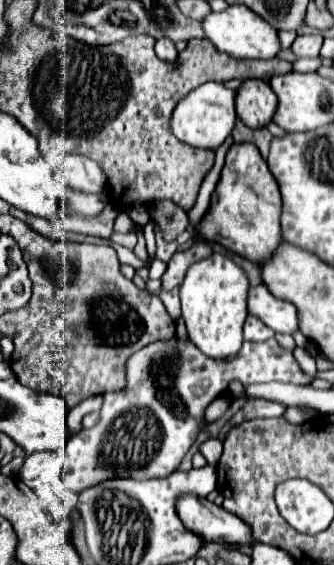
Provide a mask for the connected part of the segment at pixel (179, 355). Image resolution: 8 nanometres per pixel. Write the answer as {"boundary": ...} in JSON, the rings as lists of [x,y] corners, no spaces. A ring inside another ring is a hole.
{"boundary":[[[173,337],[173,339],[171,339],[171,341],[159,341],[159,343],[149,343],[149,345],[147,345],[147,347],[143,347],[143,349],[139,349],[139,351],[135,351],[135,353],[133,353],[133,355],[131,355],[131,357],[129,357],[129,359],[127,359],[127,363],[125,363],[125,375],[127,375],[127,385],[125,385],[125,389],[123,389],[123,391],[117,391],[117,393],[105,393],[105,395],[103,395],[103,405],[101,405],[101,411],[99,411],[99,413],[101,413],[101,417],[99,417],[99,421],[97,421],[97,423],[95,423],[95,425],[93,425],[93,427],[91,427],[91,429],[81,429],[81,431],[79,431],[79,433],[77,433],[77,435],[75,435],[75,437],[77,437],[77,439],[71,439],[71,441],[69,441],[69,445],[67,445],[67,451],[69,451],[69,457],[71,457],[71,469],[67,469],[67,473],[71,473],[71,475],[69,475],[69,479],[67,479],[67,480],[62,480],[62,475],[63,475],[63,468],[64,468],[64,467],[65,467],[65,466],[67,466],[67,464],[68,464],[68,463],[70,463],[70,460],[69,460],[69,458],[67,458],[67,457],[66,457],[66,454],[65,454],[65,453],[56,453],[56,452],[51,452],[51,453],[49,453],[49,455],[50,455],[50,456],[48,456],[48,462],[49,462],[49,467],[48,467],[48,468],[47,468],[47,475],[45,475],[45,476],[42,476],[42,478],[41,478],[41,477],[37,477],[37,478],[35,478],[35,479],[33,479],[33,480],[32,480],[32,481],[33,481],[33,484],[35,484],[35,486],[36,486],[36,485],[37,485],[37,487],[36,487],[36,488],[35,488],[35,489],[33,489],[33,491],[35,491],[35,492],[38,492],[38,488],[39,488],[39,487],[41,487],[41,485],[38,485],[38,484],[41,484],[41,483],[38,483],[38,478],[39,478],[39,479],[40,479],[40,480],[42,480],[42,481],[44,481],[44,480],[45,480],[45,479],[48,479],[48,504],[52,504],[52,512],[54,512],[54,515],[59,515],[59,517],[65,517],[65,515],[67,515],[67,513],[68,513],[68,517],[71,517],[71,523],[72,523],[72,515],[74,515],[74,514],[75,514],[75,512],[70,512],[70,511],[71,511],[71,510],[73,510],[73,509],[74,509],[74,508],[73,508],[73,492],[75,492],[75,493],[78,493],[78,494],[79,494],[79,493],[81,493],[81,491],[85,491],[85,489],[89,489],[89,487],[95,487],[95,485],[99,485],[99,483],[103,483],[103,481],[107,481],[107,479],[127,479],[127,477],[131,477],[131,479],[139,479],[139,481],[141,481],[141,479],[159,479],[159,477],[167,477],[167,475],[171,475],[171,473],[173,473],[173,471],[175,471],[175,469],[177,469],[177,467],[179,467],[179,463],[181,463],[181,459],[183,459],[183,457],[185,457],[185,455],[187,455],[187,451],[189,451],[189,447],[191,447],[191,445],[193,445],[193,443],[195,443],[195,439],[197,439],[197,435],[199,435],[199,431],[201,431],[201,429],[203,429],[203,425],[205,425],[205,409],[207,409],[207,405],[209,405],[209,403],[211,403],[211,401],[213,401],[213,399],[217,399],[217,397],[221,397],[221,395],[225,395],[225,393],[227,393],[227,391],[229,391],[229,383],[231,383],[231,381],[241,381],[241,383],[243,383],[243,385],[253,385],[253,383],[269,383],[269,381],[283,381],[283,383],[293,383],[293,385],[303,385],[303,383],[311,383],[311,382],[312,382],[312,381],[313,381],[313,379],[311,379],[311,377],[309,377],[309,375],[305,375],[305,373],[303,373],[303,371],[301,371],[301,369],[299,369],[299,365],[297,365],[297,361],[295,361],[295,357],[293,357],[293,353],[289,353],[289,351],[285,351],[285,349],[281,349],[281,347],[279,347],[279,345],[277,345],[277,341],[275,341],[275,339],[269,339],[269,341],[263,341],[263,343],[251,343],[251,341],[245,341],[245,343],[243,343],[243,347],[241,347],[241,351],[239,351],[239,353],[237,353],[237,355],[235,355],[235,357],[231,357],[231,359],[221,359],[221,361],[215,361],[215,359],[211,359],[211,357],[207,357],[207,355],[203,355],[203,353],[201,353],[201,351],[199,351],[199,349],[197,349],[197,347],[195,347],[195,345],[193,345],[193,343],[191,343],[191,341],[189,341],[189,339],[179,339],[179,337]],[[163,373],[165,373],[165,377],[169,377],[169,379],[167,379],[167,383],[163,383],[163,385],[161,385],[161,383],[159,383],[159,377],[161,377],[161,375],[163,375]],[[159,391],[171,391],[171,393],[175,393],[175,395],[179,395],[179,397],[175,397],[175,401],[173,401],[173,403],[175,403],[175,405],[173,405],[173,407],[169,407],[169,405],[167,405],[167,403],[165,403],[165,401],[163,401],[163,405],[161,405],[161,401],[157,401],[157,395],[159,395]],[[135,415],[139,415],[139,417],[145,417],[145,419],[143,419],[143,423],[139,423],[139,427],[141,427],[141,425],[143,425],[143,427],[145,427],[145,425],[147,425],[147,427],[153,427],[153,429],[147,429],[147,431],[145,431],[145,429],[143,429],[143,431],[141,431],[141,429],[139,429],[139,451],[127,451],[127,449],[125,449],[125,447],[123,447],[123,445],[125,445],[125,437],[131,437],[131,435],[133,435],[133,433],[129,433],[129,431],[131,431],[131,427],[129,427],[129,419],[131,419],[131,417],[135,417]]]}

